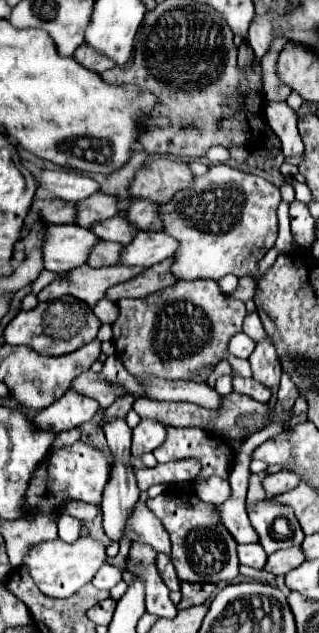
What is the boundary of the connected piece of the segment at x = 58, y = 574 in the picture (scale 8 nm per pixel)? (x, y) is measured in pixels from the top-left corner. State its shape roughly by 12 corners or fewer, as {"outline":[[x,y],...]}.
{"outline":[[54,539],[24,565],[44,595],[66,599],[106,563],[98,539]]}

